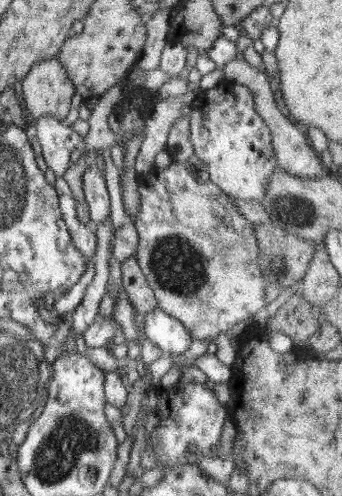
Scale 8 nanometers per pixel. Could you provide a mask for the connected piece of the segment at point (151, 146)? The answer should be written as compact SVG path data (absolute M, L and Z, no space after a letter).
M186 92L182 97L158 101L149 112L144 125L145 137L134 163L138 175L154 169L157 153L166 147L172 124L181 117L184 105L191 105L193 101L194 96Z

